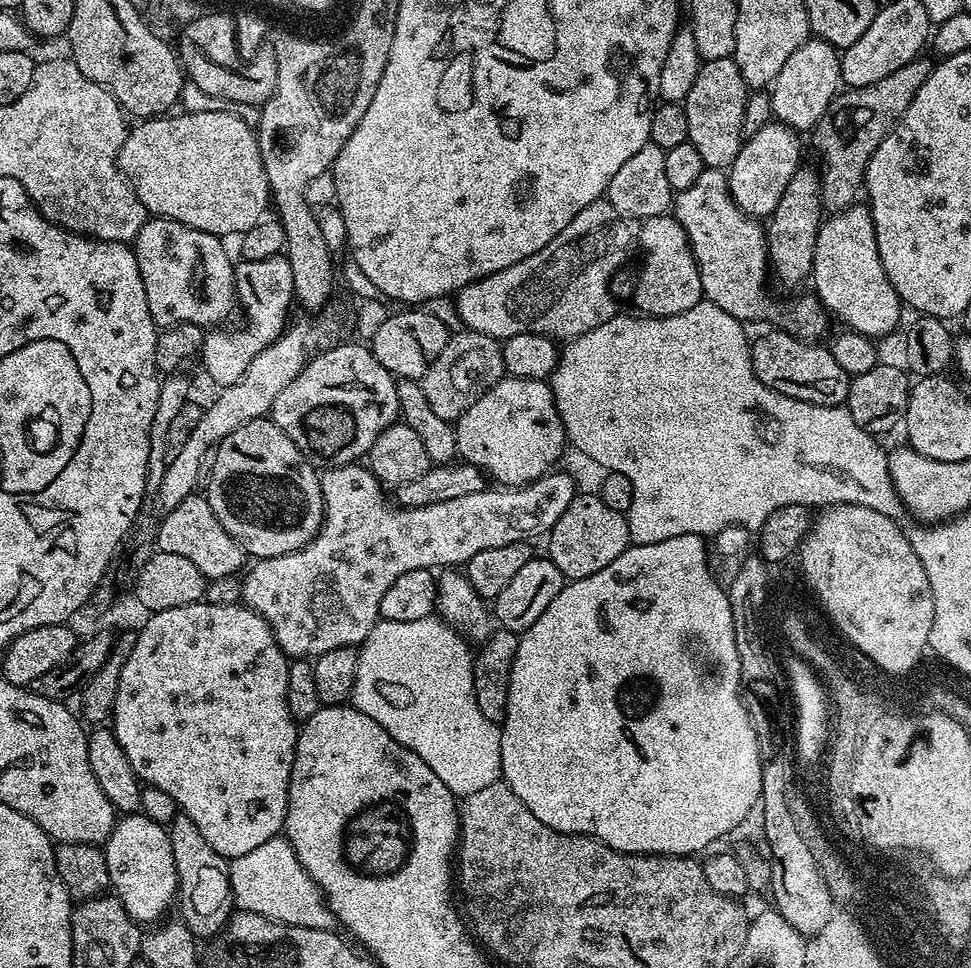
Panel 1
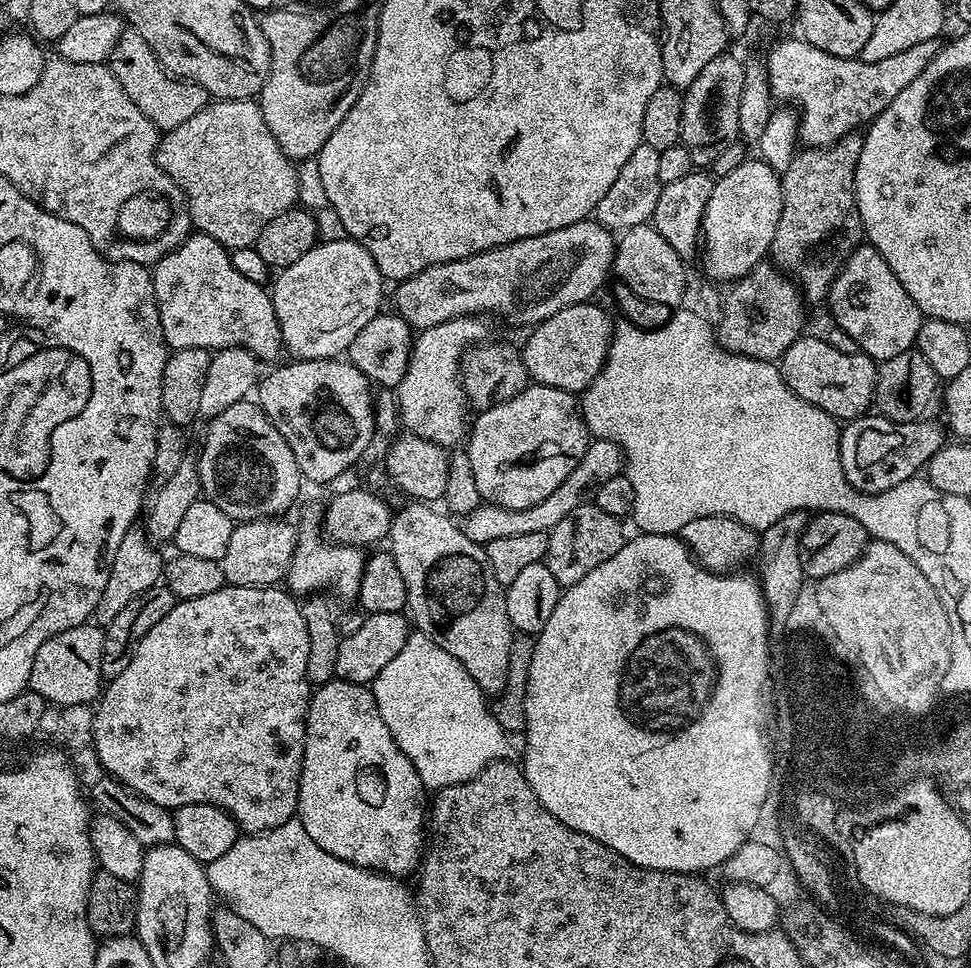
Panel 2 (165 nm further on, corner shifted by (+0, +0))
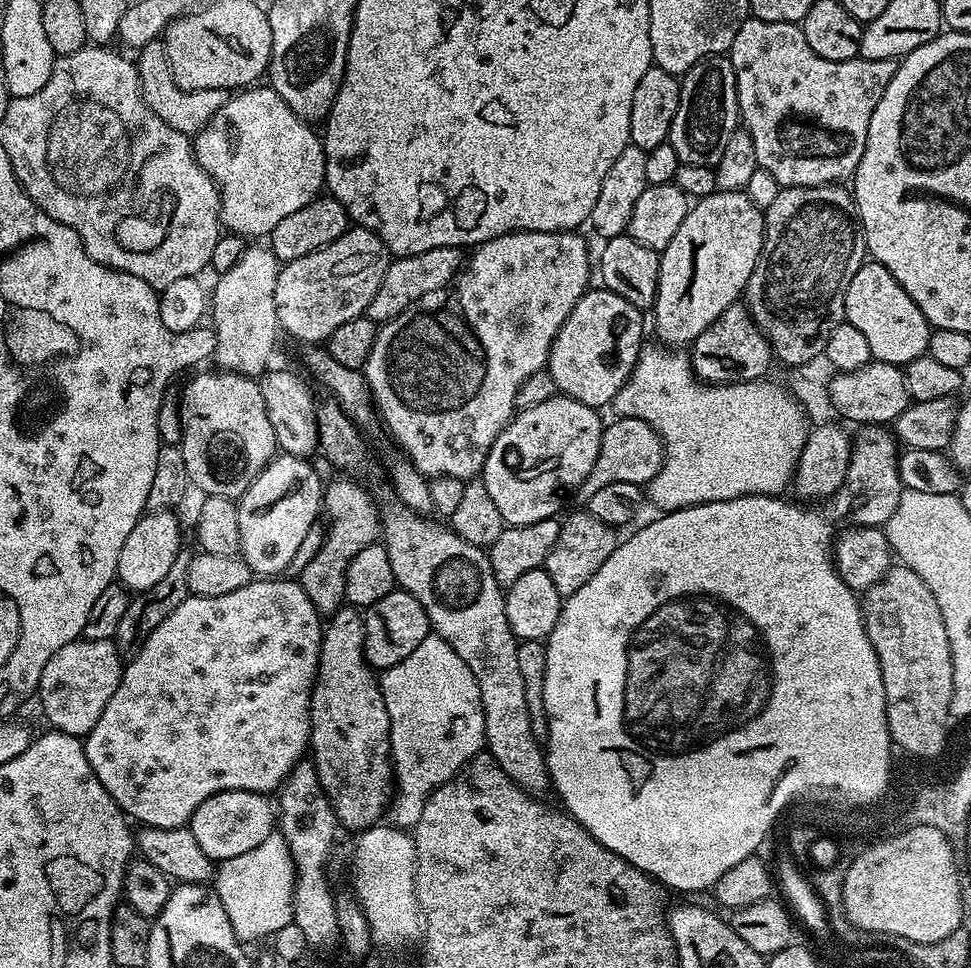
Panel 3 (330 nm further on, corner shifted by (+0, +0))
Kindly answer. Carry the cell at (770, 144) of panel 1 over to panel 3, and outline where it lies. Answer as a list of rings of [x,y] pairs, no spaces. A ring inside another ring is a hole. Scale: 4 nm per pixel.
[[[744,190],[722,192],[699,197],[689,207],[678,234],[660,252],[660,277],[656,291],[656,336],[664,346],[688,346],[697,340],[729,306],[741,299],[756,264],[764,251],[764,213],[757,208]]]

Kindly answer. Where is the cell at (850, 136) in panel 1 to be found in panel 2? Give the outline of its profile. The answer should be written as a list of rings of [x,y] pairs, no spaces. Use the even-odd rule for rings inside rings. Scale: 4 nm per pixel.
[[[855,131],[824,148],[805,147],[797,151],[782,174],[782,218],[778,218],[778,230],[774,230],[770,260],[791,277],[809,305],[827,301],[840,268],[862,243],[864,226],[856,205],[856,167],[863,145],[863,135]]]

